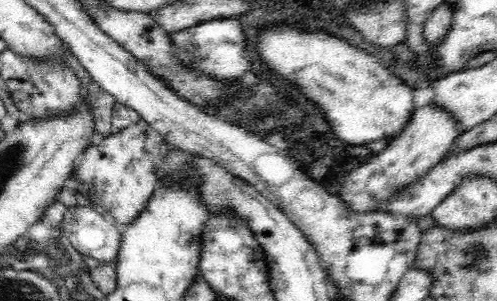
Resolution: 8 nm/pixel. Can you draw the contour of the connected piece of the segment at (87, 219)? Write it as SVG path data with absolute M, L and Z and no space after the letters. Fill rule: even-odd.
M85 205L69 206L62 229L80 253L102 263L113 262L121 245L120 231L98 209Z

